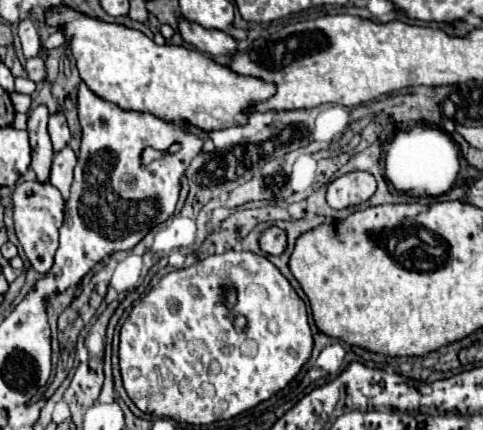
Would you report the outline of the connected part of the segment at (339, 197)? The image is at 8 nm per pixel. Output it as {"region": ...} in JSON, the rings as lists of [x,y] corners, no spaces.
{"region":[[[350,172],[328,184],[326,200],[332,208],[340,210],[346,206],[366,202],[376,190],[376,180],[368,172]]]}

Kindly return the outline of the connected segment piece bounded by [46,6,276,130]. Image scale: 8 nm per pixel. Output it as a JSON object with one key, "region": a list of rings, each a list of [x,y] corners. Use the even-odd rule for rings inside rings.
{"region":[[[64,6],[50,8],[46,22],[62,28],[66,36],[72,36],[72,56],[88,88],[96,96],[126,110],[150,112],[172,122],[190,120],[202,130],[222,130],[244,124],[250,114],[242,114],[242,110],[252,102],[268,100],[276,92],[274,84],[238,76],[194,50],[166,44],[158,46],[138,30],[88,18]]]}

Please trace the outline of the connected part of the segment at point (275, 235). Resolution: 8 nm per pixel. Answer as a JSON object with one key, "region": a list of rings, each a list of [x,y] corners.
{"region":[[[270,226],[268,230],[262,232],[258,242],[266,254],[280,254],[286,248],[286,232],[276,228],[276,226]]]}

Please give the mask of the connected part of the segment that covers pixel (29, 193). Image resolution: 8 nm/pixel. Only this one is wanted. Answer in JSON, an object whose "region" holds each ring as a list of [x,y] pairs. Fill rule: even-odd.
{"region":[[[38,180],[18,182],[12,200],[14,200],[12,220],[14,220],[16,236],[24,248],[30,266],[38,274],[44,274],[52,266],[54,252],[58,248],[58,228],[64,218],[64,200],[58,194],[58,188],[50,186],[50,182],[38,182]]]}

